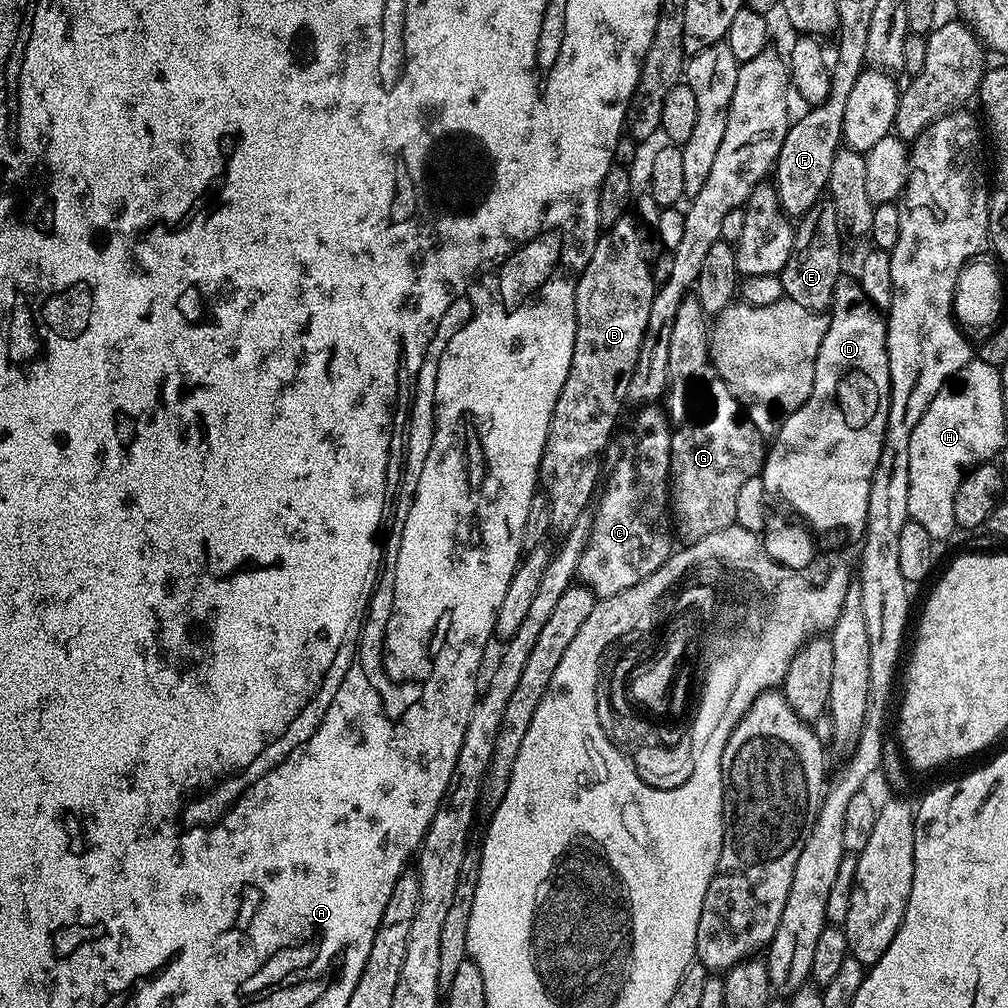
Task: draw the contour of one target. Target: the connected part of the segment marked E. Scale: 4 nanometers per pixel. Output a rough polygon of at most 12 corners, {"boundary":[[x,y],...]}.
{"boundary":[[836,205],[799,217],[784,295],[810,311],[831,309],[841,279]]}

